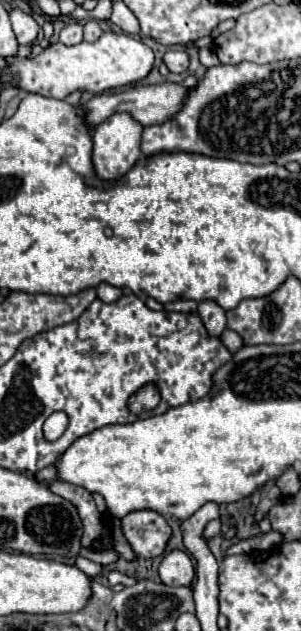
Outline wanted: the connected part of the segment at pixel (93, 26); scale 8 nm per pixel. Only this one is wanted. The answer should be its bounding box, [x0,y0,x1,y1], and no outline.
[85,21,101,43]

